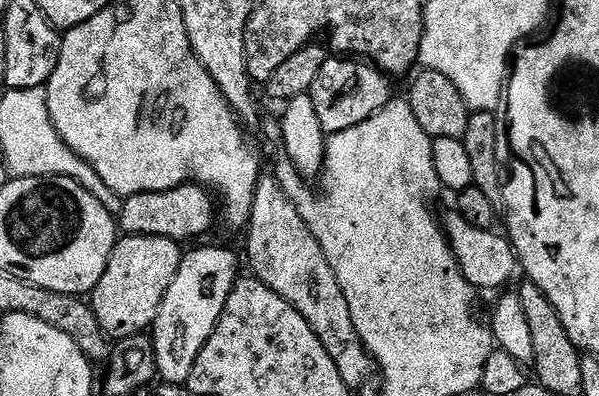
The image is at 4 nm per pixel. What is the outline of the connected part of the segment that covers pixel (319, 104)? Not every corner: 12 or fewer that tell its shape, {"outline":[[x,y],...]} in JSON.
{"outline":[[329,56],[311,92],[325,135],[394,98],[367,60]]}

